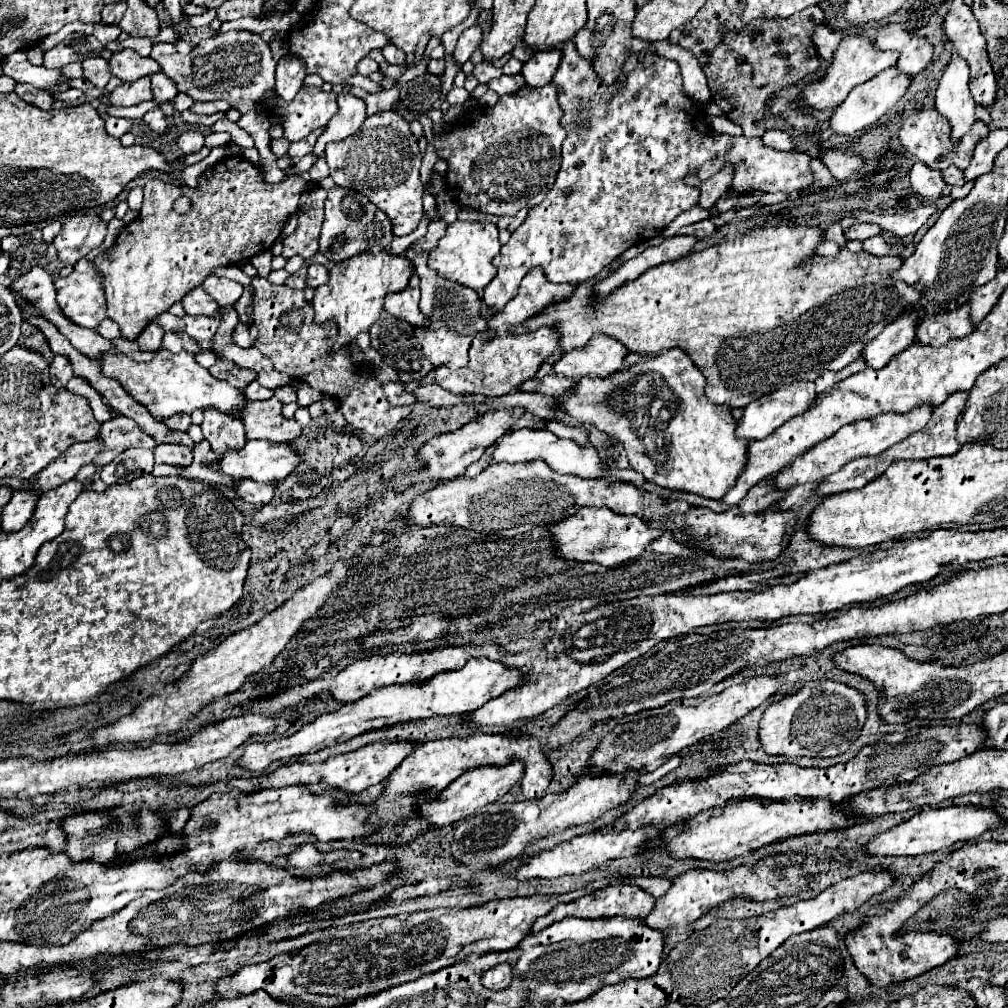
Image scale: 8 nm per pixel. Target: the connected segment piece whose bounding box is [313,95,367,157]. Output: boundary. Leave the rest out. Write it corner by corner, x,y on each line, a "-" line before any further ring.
343,95
343,101
337,101
337,105
339,105
337,115
327,123
325,131
317,139
317,145
313,151
315,157
323,157
325,147
329,143
339,143
339,141
347,139
349,135
353,135
355,131
359,131
361,123
367,117
365,103
353,95

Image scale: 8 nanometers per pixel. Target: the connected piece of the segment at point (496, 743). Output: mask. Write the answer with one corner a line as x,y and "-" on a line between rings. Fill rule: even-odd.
471,733
467,737
449,737
443,741
427,741
427,743
419,743
415,747
415,751
407,757
407,761
403,761
391,775
387,781
387,787
383,791
383,795
371,803
371,807
375,809
371,815
371,821
379,823
379,835
375,835
379,839
379,843
383,841
385,845
405,845
413,839
417,839
419,835
423,835
429,825
417,817
417,813
413,811
417,799
421,795
429,795
435,797
439,795
451,781
455,781
461,773
475,769
475,767
483,767
483,765
493,765
493,767
501,767
511,763
513,759
519,759
524,767
524,780
522,780
522,793
526,799
539,799
545,795
545,789
551,781
553,775
553,767
549,763
549,757
543,753
541,743
535,737
529,735
507,735
507,733
-
401,817
405,819
405,833
401,837
395,835
397,825
401,829

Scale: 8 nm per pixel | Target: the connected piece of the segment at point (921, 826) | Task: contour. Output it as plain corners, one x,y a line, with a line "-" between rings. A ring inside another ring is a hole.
945,807
945,809
923,809
917,815
913,815
909,821
875,835
867,843
867,855
891,855
891,857
903,857
903,855
923,855
931,851
939,851
945,847
951,847
959,841
973,841
981,833
985,833
991,827
1001,825
995,811
989,807

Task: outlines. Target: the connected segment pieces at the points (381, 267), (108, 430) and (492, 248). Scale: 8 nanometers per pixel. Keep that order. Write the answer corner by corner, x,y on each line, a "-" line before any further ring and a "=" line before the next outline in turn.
387,249
381,253
361,253
359,257
335,263
335,267
329,271
329,281
315,289
315,323
337,323
339,339
335,343
335,349
351,343
361,331
369,331
371,325
379,319
387,293
407,289
413,269
415,263
411,263
407,257
391,255
391,251
=
115,415
111,417
109,421
105,421
97,433
95,439
87,441
87,443
75,443
71,445
67,451
63,451
51,465
47,465
47,469
43,469
43,473
37,473
31,483
27,483
23,489
29,489
29,491
35,491
35,493
45,493
47,489
55,489
67,481
71,481
77,471
83,467
83,465
97,465
97,467
103,467
107,463
111,463
119,453
123,453
125,449
131,449
131,447
143,447
143,449
153,449
157,443
153,437
149,437
147,433
143,433
135,421
131,421
129,417
123,417
123,415
=
455,221
447,225
445,237
439,239
437,247
429,253
429,267
437,271
443,279
455,281
459,285
471,287
475,291
483,291
483,287
495,277
497,269
493,267
493,257
499,253
501,243
497,239
499,229
495,223
481,221

